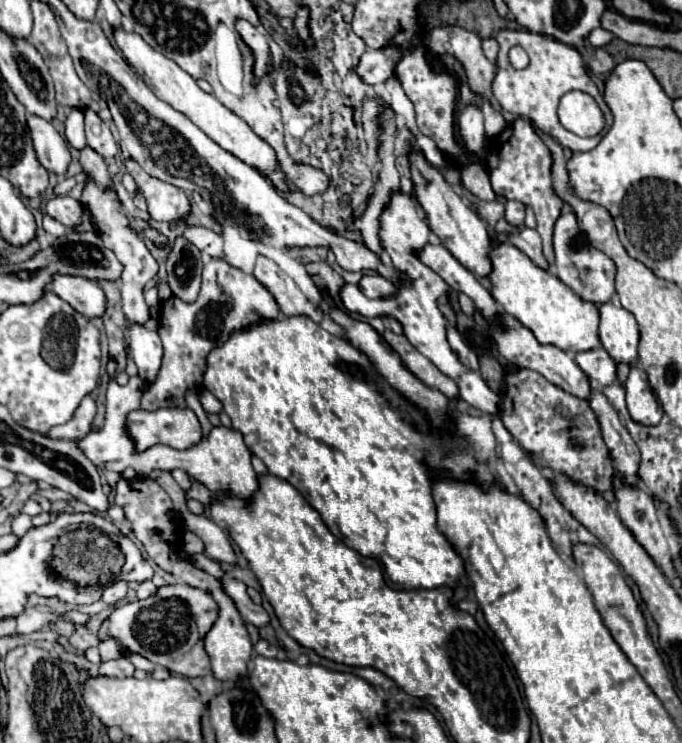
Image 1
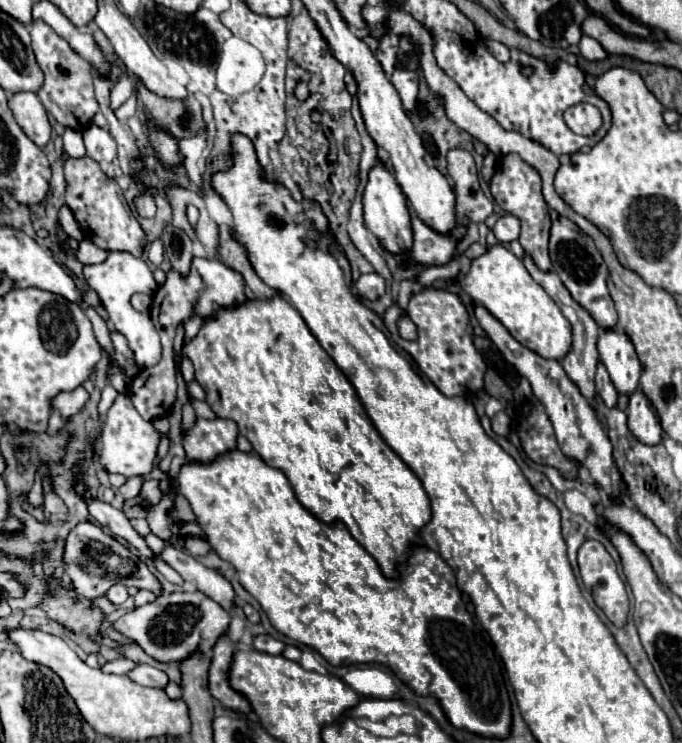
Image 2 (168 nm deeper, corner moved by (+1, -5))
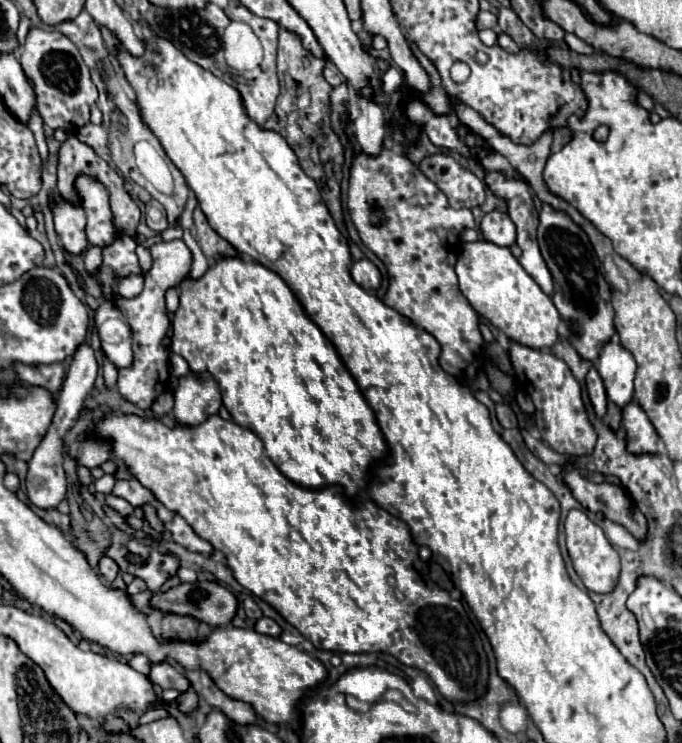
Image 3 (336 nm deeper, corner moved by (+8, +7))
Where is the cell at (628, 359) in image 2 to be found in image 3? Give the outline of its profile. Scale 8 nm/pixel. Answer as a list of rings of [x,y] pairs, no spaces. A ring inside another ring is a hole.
[[[608,340],[596,360],[596,370],[604,380],[608,400],[624,408],[634,396],[634,356],[620,342]]]

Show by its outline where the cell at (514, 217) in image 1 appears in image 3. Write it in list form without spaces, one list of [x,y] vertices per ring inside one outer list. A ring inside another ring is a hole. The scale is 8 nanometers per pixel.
[[[494,210],[484,214],[480,228],[484,238],[498,246],[512,246],[516,242],[516,226],[506,212]]]

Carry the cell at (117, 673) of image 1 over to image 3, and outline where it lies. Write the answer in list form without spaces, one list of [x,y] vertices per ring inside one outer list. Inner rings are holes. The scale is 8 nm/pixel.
[[[150,662],[148,678],[152,684],[158,684],[160,688],[176,688],[178,692],[184,692],[190,686],[184,672],[176,666],[170,666],[168,662]]]

